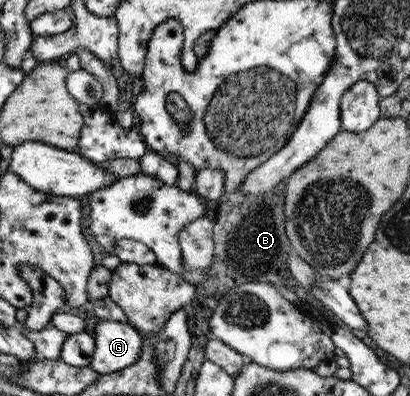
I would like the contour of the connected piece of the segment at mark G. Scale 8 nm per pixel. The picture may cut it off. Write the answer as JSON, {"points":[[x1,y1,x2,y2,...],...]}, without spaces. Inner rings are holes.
{"points":[[100,320,94,328,95,352,89,367,110,374,132,367,143,354,143,338,130,323]]}

